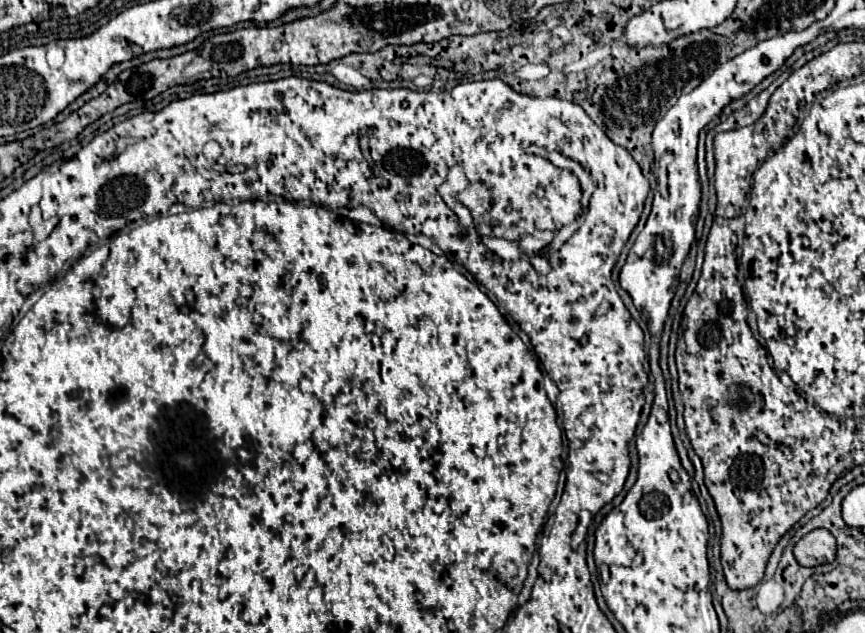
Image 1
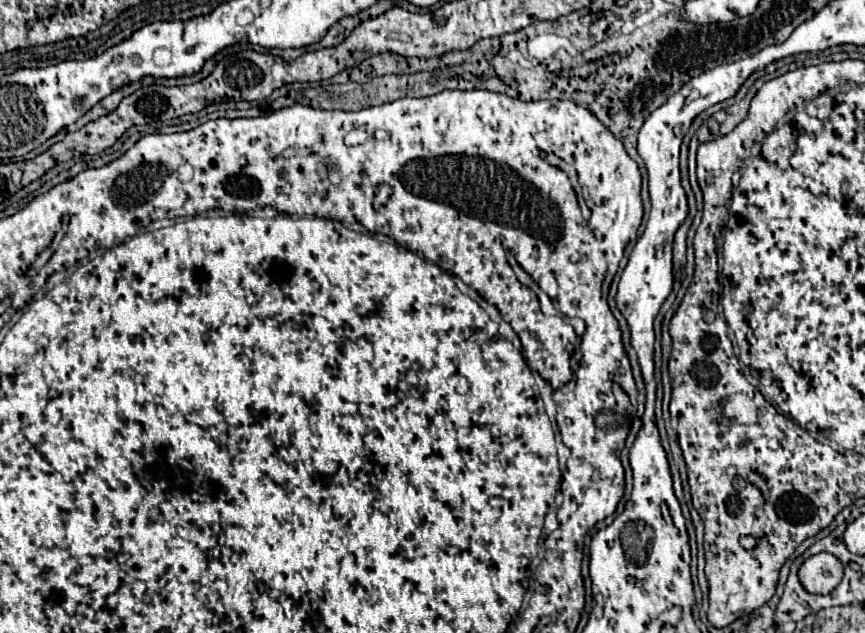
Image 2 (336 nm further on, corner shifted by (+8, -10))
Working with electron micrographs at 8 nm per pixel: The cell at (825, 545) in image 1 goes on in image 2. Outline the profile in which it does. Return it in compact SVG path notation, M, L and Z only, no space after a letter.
M829 552L809 556L799 566L799 580L811 594L829 594L843 578L843 564Z

